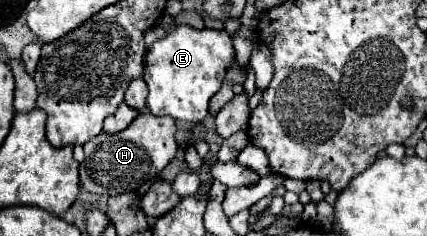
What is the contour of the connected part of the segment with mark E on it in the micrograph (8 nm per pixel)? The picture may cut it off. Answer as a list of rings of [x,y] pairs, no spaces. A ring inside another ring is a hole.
[[[179,24],[167,36],[155,42],[145,58],[145,82],[149,86],[147,110],[155,116],[171,116],[185,122],[201,122],[207,116],[209,98],[221,88],[221,82],[235,62],[235,48],[225,30],[193,30]]]

